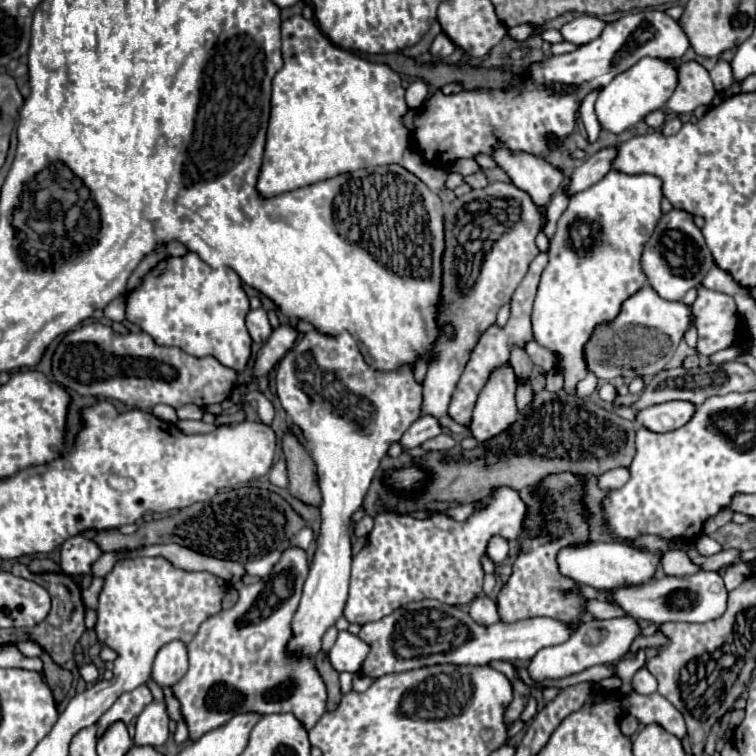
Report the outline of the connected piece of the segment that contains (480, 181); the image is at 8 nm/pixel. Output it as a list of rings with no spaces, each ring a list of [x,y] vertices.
[[[479,170],[479,172],[471,174],[471,176],[465,176],[465,184],[469,184],[471,188],[485,188],[489,184],[489,180],[487,180],[485,172]]]

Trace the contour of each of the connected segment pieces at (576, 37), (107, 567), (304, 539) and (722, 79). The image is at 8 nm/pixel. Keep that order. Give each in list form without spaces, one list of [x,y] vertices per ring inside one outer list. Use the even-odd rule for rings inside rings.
[[[577,16],[575,20],[571,20],[569,24],[565,24],[561,28],[561,34],[567,42],[573,44],[587,44],[595,38],[599,38],[599,34],[603,32],[603,26],[607,26],[605,20],[595,18],[595,16]]]
[[[107,552],[107,554],[101,554],[101,558],[93,564],[93,568],[91,568],[91,576],[105,576],[105,574],[109,574],[111,572],[111,568],[113,568],[113,564],[121,558],[121,556],[125,556],[125,554],[115,554],[115,552]]]
[[[303,528],[300,530],[298,535],[294,536],[290,542],[290,547],[298,547],[307,550],[309,546],[313,543],[315,539],[315,534],[310,528]]]
[[[719,60],[719,62],[717,62],[717,66],[711,70],[711,80],[713,80],[713,84],[715,84],[715,90],[717,90],[717,92],[719,92],[719,90],[725,90],[725,88],[733,82],[729,62]]]

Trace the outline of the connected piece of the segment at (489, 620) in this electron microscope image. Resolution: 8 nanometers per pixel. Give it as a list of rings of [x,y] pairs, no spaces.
[[[487,594],[475,598],[471,604],[469,604],[469,616],[481,624],[481,626],[489,626],[489,624],[495,624],[499,622],[499,612],[497,612],[497,602],[493,598],[489,598]]]

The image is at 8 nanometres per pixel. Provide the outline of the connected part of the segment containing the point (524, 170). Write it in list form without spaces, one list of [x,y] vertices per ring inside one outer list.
[[[499,140],[493,146],[491,158],[497,162],[501,170],[507,172],[511,182],[523,192],[527,192],[531,200],[537,204],[543,230],[547,226],[547,206],[553,194],[563,186],[565,174],[541,156],[507,150]]]

